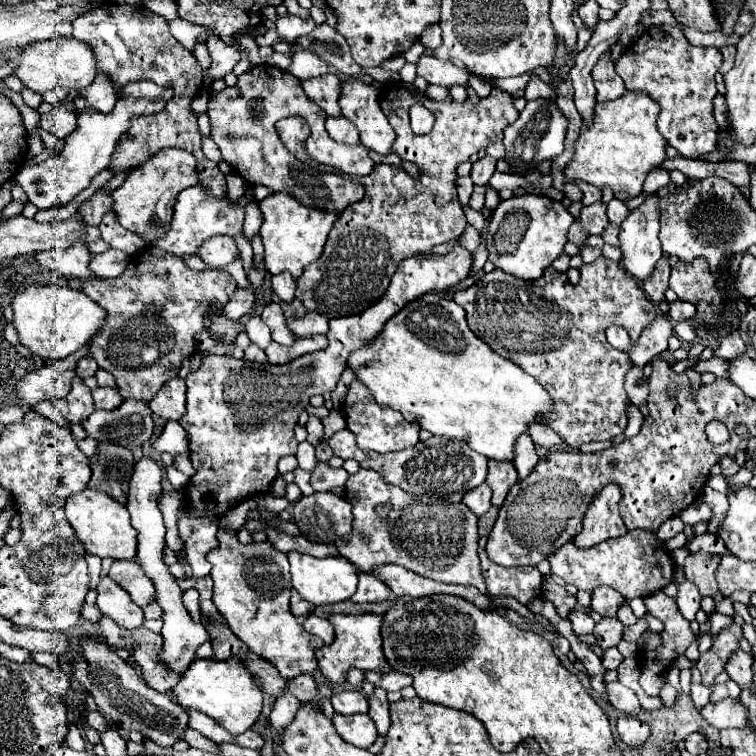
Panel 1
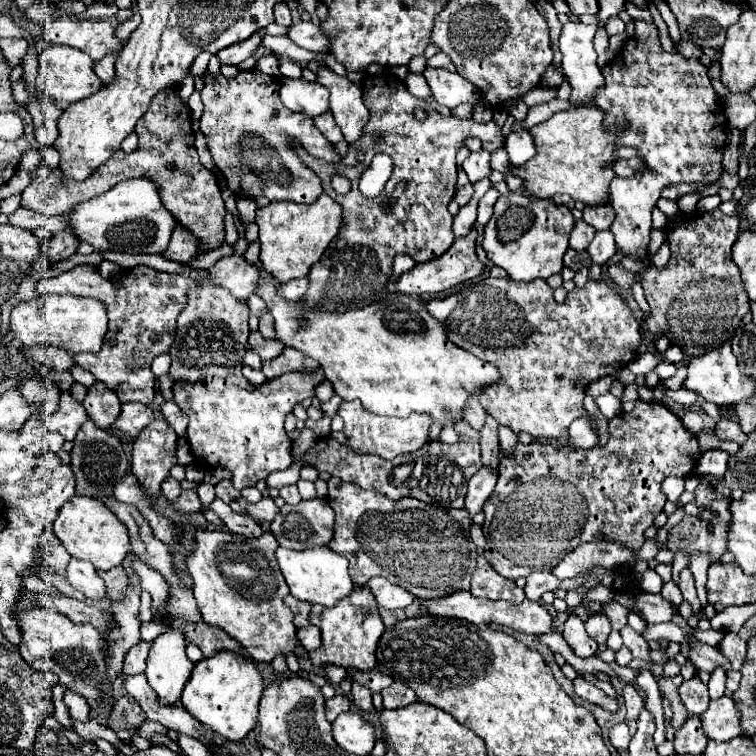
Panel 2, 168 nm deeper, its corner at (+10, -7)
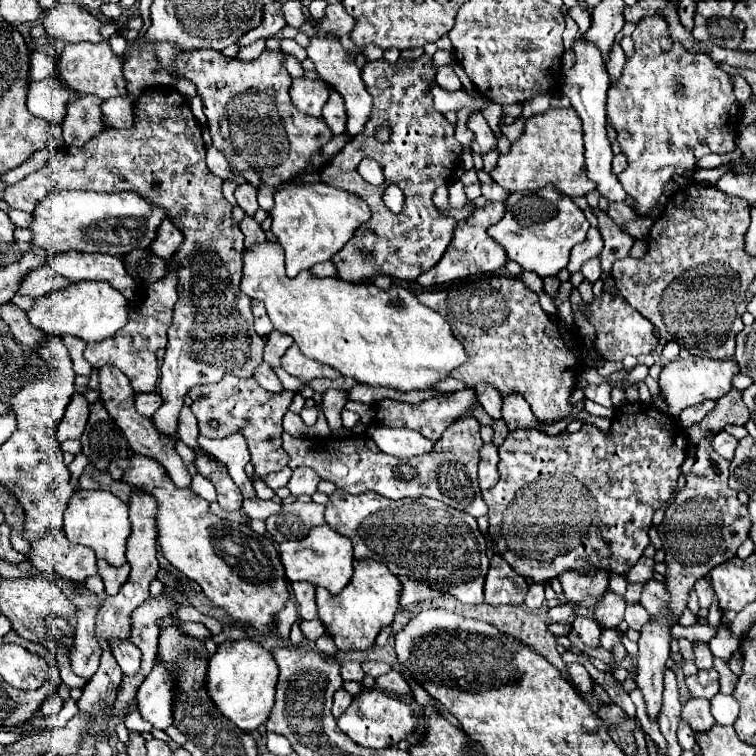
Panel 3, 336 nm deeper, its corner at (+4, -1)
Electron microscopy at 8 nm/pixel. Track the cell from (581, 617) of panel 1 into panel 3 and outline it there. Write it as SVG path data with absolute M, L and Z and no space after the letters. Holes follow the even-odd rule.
M575 618L573 622L573 630L579 634L581 642L585 646L599 646L599 636L601 636L601 628L595 620L589 618Z

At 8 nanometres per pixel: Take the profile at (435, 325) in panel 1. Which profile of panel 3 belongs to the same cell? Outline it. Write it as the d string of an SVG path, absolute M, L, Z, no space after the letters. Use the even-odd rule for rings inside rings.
M277 240L259 242L243 252L241 292L261 300L275 330L291 334L307 358L323 362L339 370L343 376L357 378L361 384L387 386L399 392L409 392L415 388L427 390L435 382L447 378L453 368L467 360L467 354L461 342L453 336L447 320L423 306L409 290L401 288L399 284L393 284L389 290L381 290L373 284L353 284L341 278L317 278L309 270L295 278L287 278L283 248Z

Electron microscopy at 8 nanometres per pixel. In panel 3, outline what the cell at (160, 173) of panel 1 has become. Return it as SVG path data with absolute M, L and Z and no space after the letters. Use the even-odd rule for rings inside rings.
M51 192L35 208L29 230L33 234L31 248L45 248L49 256L59 252L99 252L111 256L123 256L135 248L149 248L155 240L155 230L163 220L163 210L159 206L147 206L139 194L103 194L103 192Z

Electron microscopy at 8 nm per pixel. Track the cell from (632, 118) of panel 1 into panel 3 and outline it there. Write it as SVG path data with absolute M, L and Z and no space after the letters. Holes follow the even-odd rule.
M559 108L559 110L547 110L543 114L537 114L525 122L521 136L511 144L511 150L507 154L499 156L489 176L493 178L495 184L505 188L509 194L533 192L551 184L569 198L585 196L587 192L595 190L595 184L587 178L581 136L583 130L575 110Z

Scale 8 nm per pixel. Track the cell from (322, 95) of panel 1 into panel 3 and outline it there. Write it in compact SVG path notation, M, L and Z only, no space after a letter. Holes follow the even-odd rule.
M295 78L289 88L293 104L309 116L321 118L321 110L329 98L329 86L323 80L309 80L309 78Z

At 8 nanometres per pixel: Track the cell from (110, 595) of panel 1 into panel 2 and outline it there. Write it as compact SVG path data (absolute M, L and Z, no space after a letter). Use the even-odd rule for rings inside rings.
M73 558L69 562L69 566L67 566L67 582L73 588L77 588L79 592L83 592L87 598L93 598L95 602L111 600L101 576L95 570L95 566L85 562L85 560Z

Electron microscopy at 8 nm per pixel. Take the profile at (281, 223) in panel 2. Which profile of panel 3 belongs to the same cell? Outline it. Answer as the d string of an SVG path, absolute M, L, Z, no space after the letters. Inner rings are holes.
M319 180L313 184L281 188L275 194L271 216L271 230L285 250L287 276L295 278L301 270L309 270L319 262L331 260L355 236L357 228L371 218L371 210L359 196L327 186Z

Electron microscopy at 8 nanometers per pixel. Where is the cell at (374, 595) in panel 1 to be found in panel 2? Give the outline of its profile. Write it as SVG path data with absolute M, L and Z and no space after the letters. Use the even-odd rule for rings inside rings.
M373 578L365 586L371 590L377 604L387 610L397 610L397 608L403 610L415 600L415 596L411 592L407 592L401 586L391 584L389 580L383 580L383 578Z

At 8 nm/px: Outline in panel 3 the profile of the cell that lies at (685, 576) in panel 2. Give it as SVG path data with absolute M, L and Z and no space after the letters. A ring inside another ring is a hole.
M699 580L699 582L695 584L695 592L697 592L697 596L699 596L699 606L701 606L701 608L709 608L711 602L713 602L713 596L715 596L711 584L709 584L707 580Z

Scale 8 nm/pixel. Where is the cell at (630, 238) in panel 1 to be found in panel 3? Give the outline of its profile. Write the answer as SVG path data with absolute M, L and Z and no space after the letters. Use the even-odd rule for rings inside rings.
M655 14L641 18L635 32L635 56L625 62L621 78L607 92L607 120L617 130L617 142L627 156L627 168L619 174L625 192L635 200L635 212L647 216L659 202L663 186L675 174L685 174L695 168L695 162L705 154L723 154L735 150L739 102L733 94L733 80L707 54L689 52L683 44L673 42L665 16Z

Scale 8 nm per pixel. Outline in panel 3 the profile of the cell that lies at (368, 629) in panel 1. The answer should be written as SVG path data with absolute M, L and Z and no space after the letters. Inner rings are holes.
M353 560L353 572L351 582L339 594L327 594L323 588L317 590L319 620L331 632L339 650L369 650L381 628L393 622L403 586L387 566L375 560ZM365 574L375 574L375 578Z

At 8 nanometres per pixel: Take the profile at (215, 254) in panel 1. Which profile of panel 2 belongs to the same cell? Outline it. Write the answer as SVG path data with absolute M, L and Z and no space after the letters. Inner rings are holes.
M175 228L169 248L165 250L165 258L187 264L187 262L193 262L199 254L201 254L201 242L189 230Z

